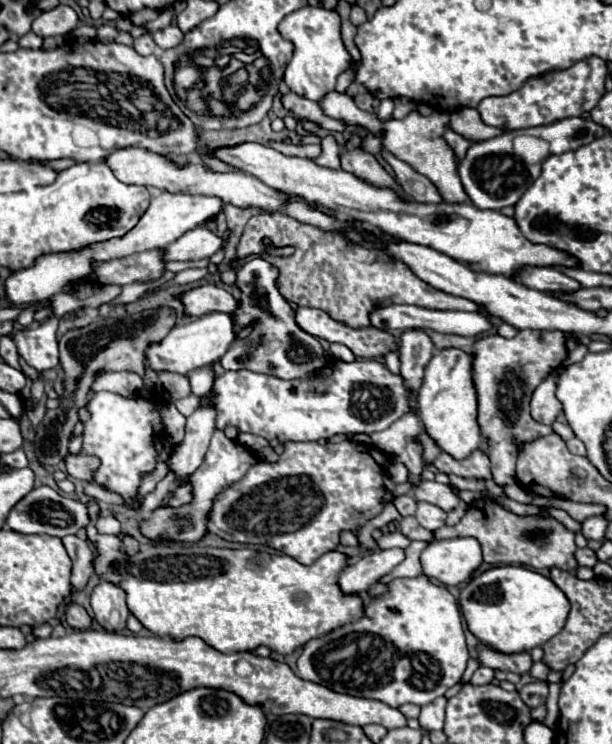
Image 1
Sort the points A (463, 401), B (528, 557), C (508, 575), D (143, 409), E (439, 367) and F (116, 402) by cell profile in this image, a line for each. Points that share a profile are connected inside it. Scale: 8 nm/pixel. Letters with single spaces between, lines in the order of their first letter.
A E
B
C
D F

